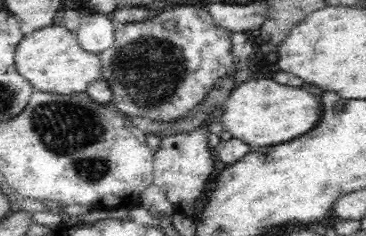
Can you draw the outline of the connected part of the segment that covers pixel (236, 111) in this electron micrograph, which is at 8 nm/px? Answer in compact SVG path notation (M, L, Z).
M258 78L240 84L224 103L222 125L233 137L249 144L252 148L275 147L290 140L314 132L322 124L325 115L322 96L314 96L302 87L282 86L272 78Z

